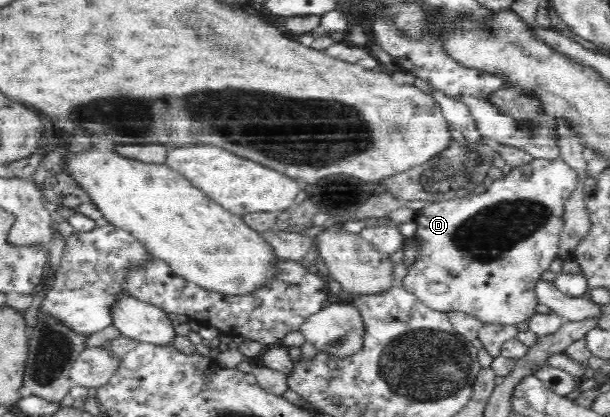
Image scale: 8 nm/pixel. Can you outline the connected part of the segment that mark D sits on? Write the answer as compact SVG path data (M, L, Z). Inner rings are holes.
M561 157L557 159L537 159L533 158L531 161L520 165L519 167L512 167L511 171L503 177L497 177L495 181L491 181L491 185L483 191L483 193L473 193L469 195L457 197L454 199L446 199L443 201L435 201L420 211L417 211L416 223L417 232L415 237L418 238L420 255L417 260L411 265L407 275L402 281L402 287L417 296L419 301L422 301L427 307L435 311L462 311L467 315L474 315L488 323L502 323L515 325L518 322L526 321L531 314L535 312L534 308L537 305L537 298L535 295L535 287L540 280L540 275L549 269L549 265L558 257L560 249L560 235L563 229L564 209L566 203L577 193L580 187L580 180L578 174L567 165Z

